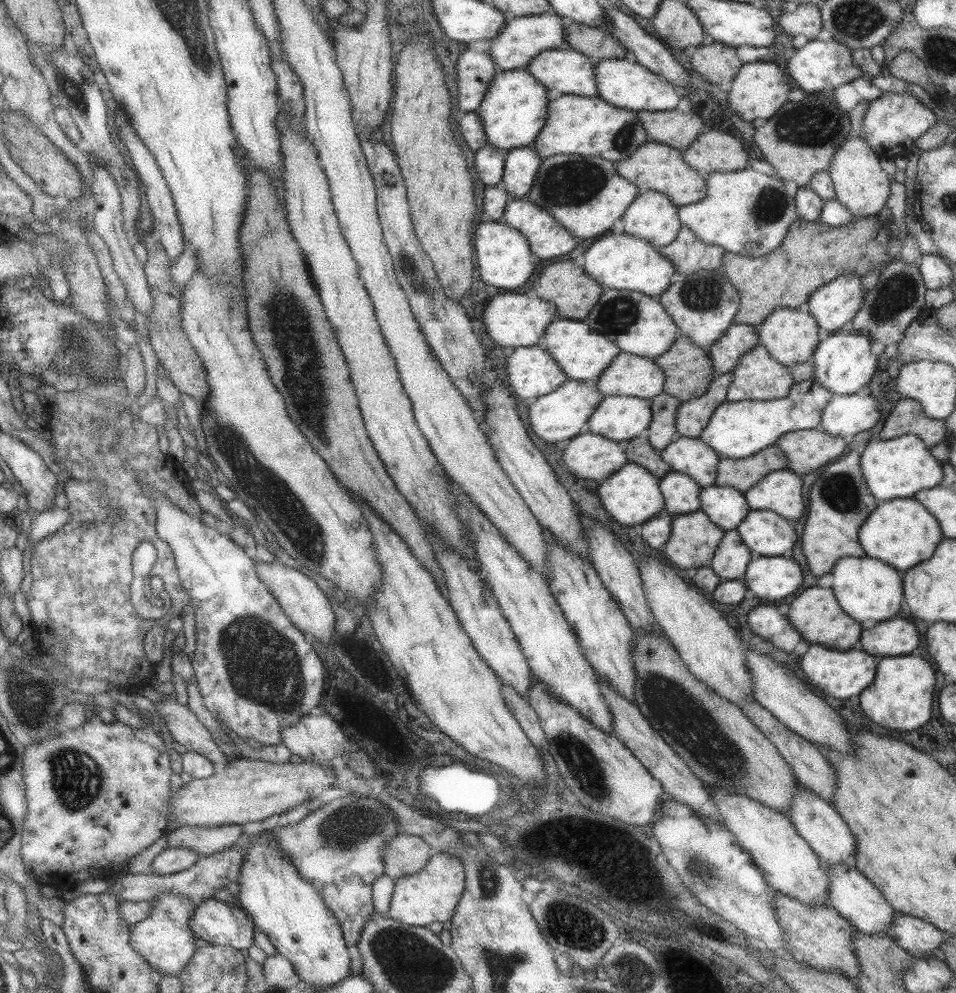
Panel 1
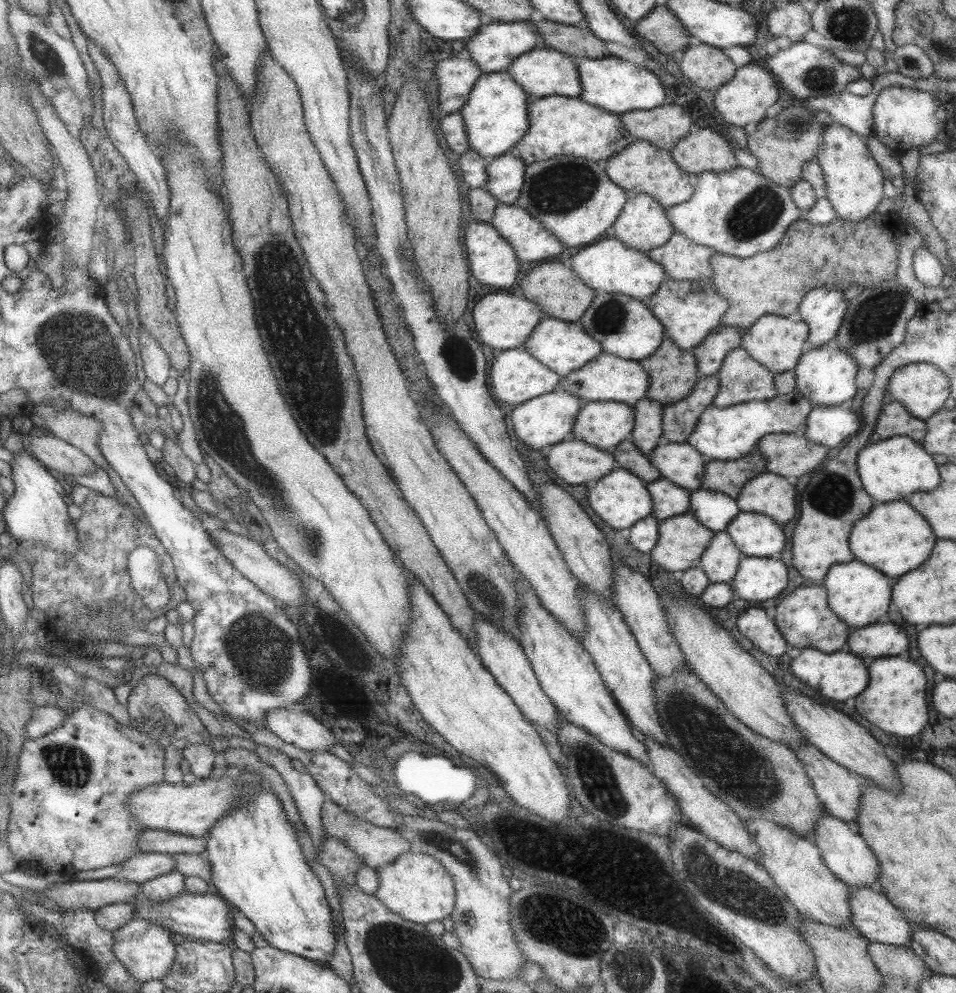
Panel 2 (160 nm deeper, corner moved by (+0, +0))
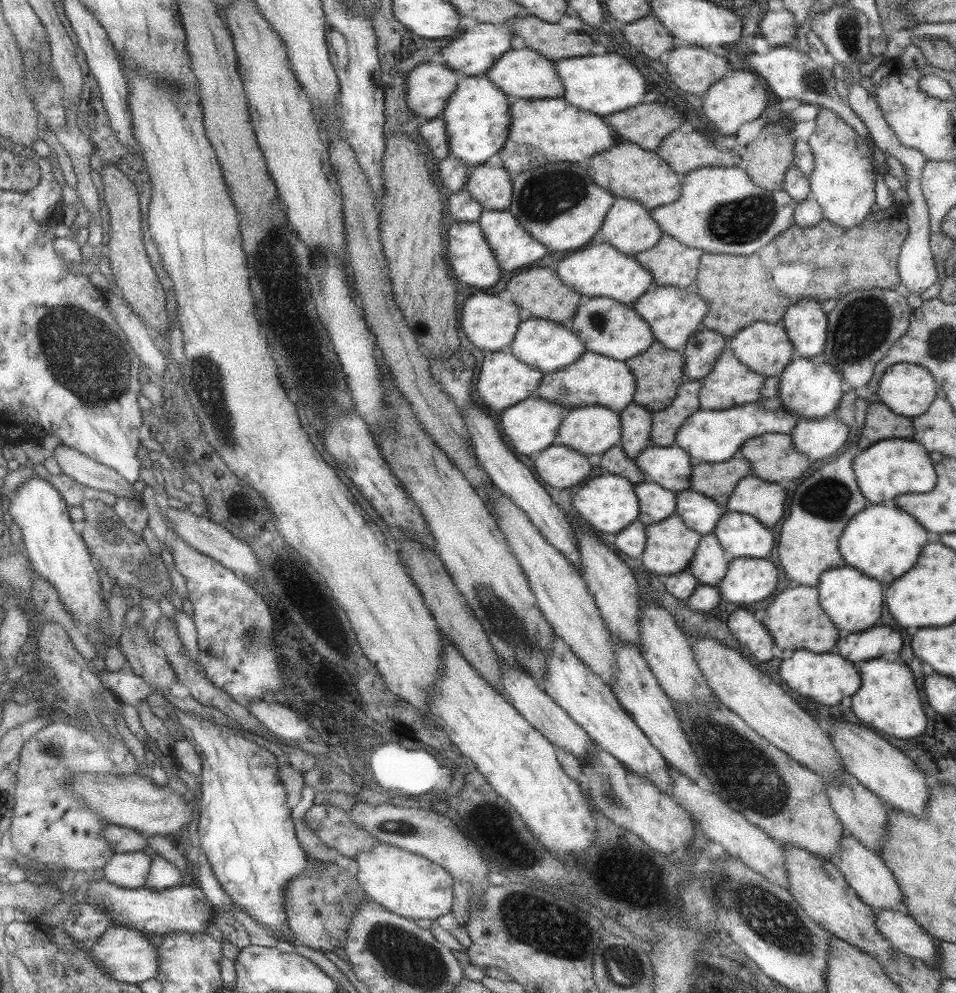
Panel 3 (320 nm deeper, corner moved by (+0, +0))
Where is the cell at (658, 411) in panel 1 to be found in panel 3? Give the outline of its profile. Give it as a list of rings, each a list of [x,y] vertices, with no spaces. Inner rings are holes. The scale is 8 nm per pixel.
[[[631,402],[617,413],[621,421],[620,441],[617,445],[627,458],[634,458],[645,446],[648,446],[652,412]]]

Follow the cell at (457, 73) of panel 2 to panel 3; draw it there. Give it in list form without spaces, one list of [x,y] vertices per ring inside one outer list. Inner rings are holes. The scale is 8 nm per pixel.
[[[418,64],[404,82],[404,103],[420,120],[439,116],[447,97],[455,90],[456,73],[444,64]]]

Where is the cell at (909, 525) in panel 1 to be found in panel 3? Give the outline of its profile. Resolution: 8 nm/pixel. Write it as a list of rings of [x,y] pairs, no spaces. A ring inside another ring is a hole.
[[[877,504],[857,512],[847,521],[837,548],[847,566],[881,584],[889,584],[913,568],[923,544],[927,544],[927,532],[910,514],[893,504]]]

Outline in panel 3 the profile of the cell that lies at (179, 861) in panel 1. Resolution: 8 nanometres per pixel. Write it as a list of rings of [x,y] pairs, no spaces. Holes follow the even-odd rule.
[[[145,852],[115,853],[104,869],[104,878],[123,888],[145,887],[152,858]]]

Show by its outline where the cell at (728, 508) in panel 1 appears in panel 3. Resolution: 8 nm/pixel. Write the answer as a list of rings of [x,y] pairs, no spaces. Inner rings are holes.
[[[691,489],[675,492],[675,510],[682,523],[689,529],[706,535],[712,532],[716,520],[727,511],[724,506],[715,504],[708,496]]]

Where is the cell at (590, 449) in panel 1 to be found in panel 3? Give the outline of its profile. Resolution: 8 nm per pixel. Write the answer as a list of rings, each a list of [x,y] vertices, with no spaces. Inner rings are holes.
[[[549,445],[533,460],[537,476],[551,488],[574,488],[589,474],[595,464],[593,458],[572,448]]]

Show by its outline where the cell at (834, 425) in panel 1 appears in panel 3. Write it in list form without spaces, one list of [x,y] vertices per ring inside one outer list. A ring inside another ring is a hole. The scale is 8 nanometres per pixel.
[[[832,412],[821,419],[799,419],[792,428],[790,440],[796,451],[804,454],[810,462],[817,462],[817,460],[827,462],[827,458],[847,442],[847,432],[849,432],[847,426],[841,424]]]

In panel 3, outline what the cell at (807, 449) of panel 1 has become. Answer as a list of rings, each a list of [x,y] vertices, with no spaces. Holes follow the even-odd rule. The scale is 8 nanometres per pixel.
[[[763,433],[744,440],[737,455],[750,464],[753,476],[767,482],[793,482],[811,468],[808,458],[792,446],[788,434]]]

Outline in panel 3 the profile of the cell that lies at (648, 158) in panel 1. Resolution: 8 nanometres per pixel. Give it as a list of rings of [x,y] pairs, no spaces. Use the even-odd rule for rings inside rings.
[[[622,141],[607,151],[595,154],[588,168],[593,183],[609,192],[614,199],[639,201],[647,211],[679,199],[683,175],[671,171],[665,160],[659,159],[659,154],[645,151],[633,142]]]

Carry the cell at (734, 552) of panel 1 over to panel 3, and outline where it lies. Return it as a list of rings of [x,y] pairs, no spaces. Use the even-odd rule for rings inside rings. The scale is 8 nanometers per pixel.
[[[712,533],[702,535],[687,570],[698,580],[699,584],[717,586],[727,570],[727,560],[723,556],[723,549],[719,546]]]

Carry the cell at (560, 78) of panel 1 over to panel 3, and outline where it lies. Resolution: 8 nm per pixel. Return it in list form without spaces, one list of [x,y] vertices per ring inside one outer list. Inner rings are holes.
[[[529,48],[505,51],[484,72],[486,76],[509,99],[547,99],[561,97],[563,85],[554,69],[555,61],[541,56]]]

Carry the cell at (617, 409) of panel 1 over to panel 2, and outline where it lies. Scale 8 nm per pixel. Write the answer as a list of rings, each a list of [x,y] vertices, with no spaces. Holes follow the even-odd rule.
[[[613,400],[583,402],[576,413],[575,424],[572,425],[568,438],[582,440],[585,444],[609,452],[613,452],[621,441],[628,440],[632,432],[632,426],[635,424],[633,406]]]

